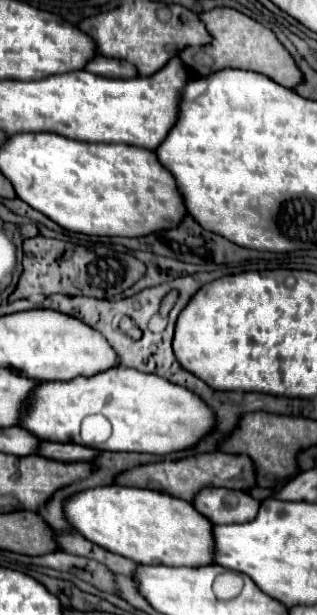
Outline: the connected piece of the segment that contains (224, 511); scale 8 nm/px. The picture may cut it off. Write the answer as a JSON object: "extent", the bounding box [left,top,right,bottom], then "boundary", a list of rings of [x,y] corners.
{"extent":[194,489,260,525],"boundary":[[[202,489],[196,499],[194,507],[206,515],[216,525],[228,523],[244,523],[252,521],[258,515],[260,501],[252,499],[246,491],[228,491],[228,489]]]}

